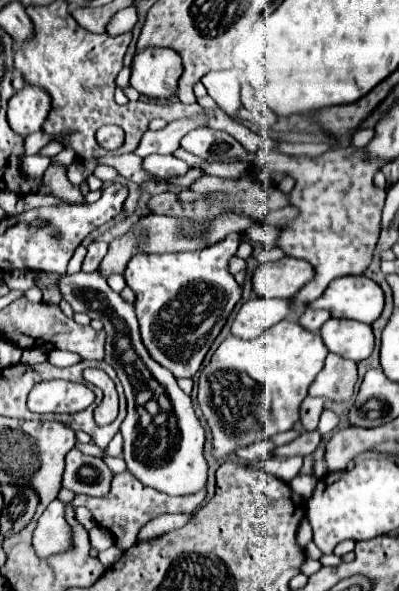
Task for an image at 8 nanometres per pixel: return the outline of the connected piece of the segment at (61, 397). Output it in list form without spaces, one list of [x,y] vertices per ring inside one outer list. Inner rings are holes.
[[[54,379],[34,385],[27,407],[35,413],[77,413],[94,400],[95,394],[85,384]]]

